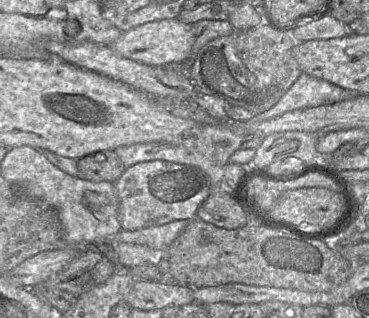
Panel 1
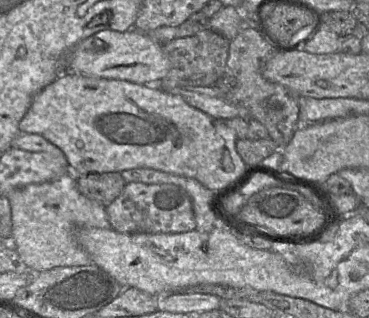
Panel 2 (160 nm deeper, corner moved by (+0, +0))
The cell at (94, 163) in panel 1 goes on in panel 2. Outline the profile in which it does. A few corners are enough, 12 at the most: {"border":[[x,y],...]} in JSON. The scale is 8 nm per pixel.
{"border":[[120,172],[76,179],[81,194],[105,207],[126,184]]}

